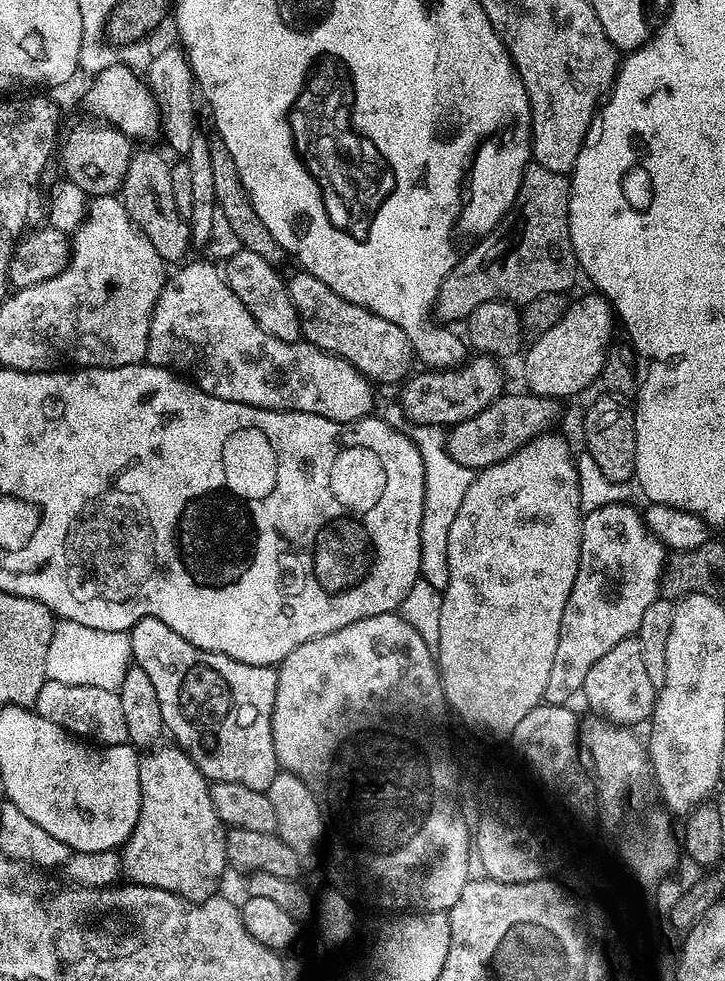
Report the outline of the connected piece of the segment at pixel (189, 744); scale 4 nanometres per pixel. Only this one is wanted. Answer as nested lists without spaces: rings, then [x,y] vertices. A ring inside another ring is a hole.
[[[149,616],[137,621],[130,629],[128,647],[135,667],[146,670],[146,675],[150,678],[151,685],[154,686],[154,694],[158,696],[158,710],[162,710],[162,722],[167,735],[173,736],[169,737],[174,741],[176,747],[182,749],[191,758],[194,766],[198,766],[200,773],[208,781],[215,782],[217,785],[222,782],[234,782],[241,786],[248,786],[251,790],[267,793],[270,782],[276,777],[278,771],[272,738],[272,710],[274,708],[274,694],[276,693],[277,669],[275,667],[250,666],[246,662],[238,662],[226,654],[214,654],[210,650],[198,650],[198,646],[190,646],[190,642],[186,642],[186,638],[182,638],[182,634],[174,634],[174,630],[170,630],[170,626],[166,626],[166,622],[158,622],[158,618],[150,618]]]

